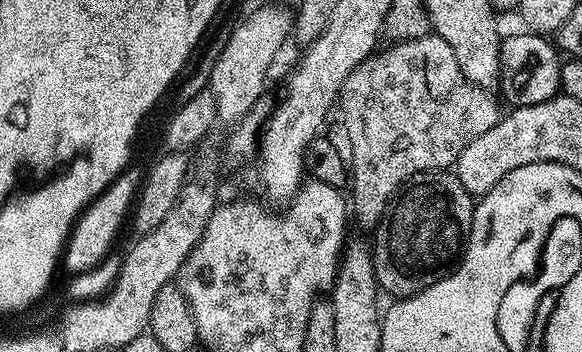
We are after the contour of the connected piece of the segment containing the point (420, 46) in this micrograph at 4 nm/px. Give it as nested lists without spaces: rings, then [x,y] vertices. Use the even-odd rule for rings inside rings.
[[[431,32],[422,38],[393,43],[389,48],[391,50],[386,50],[383,54],[375,53],[361,62],[344,80],[340,95],[342,114],[346,117],[342,126],[350,141],[348,178],[352,186],[354,182],[352,218],[366,232],[372,232],[378,227],[390,201],[409,178],[423,174],[426,170],[453,167],[462,149],[472,144],[476,136],[484,136],[484,132],[496,128],[496,124],[504,116],[504,110],[498,107],[499,99],[494,99],[489,89],[469,82],[464,72],[460,72],[456,55],[439,34]]]

